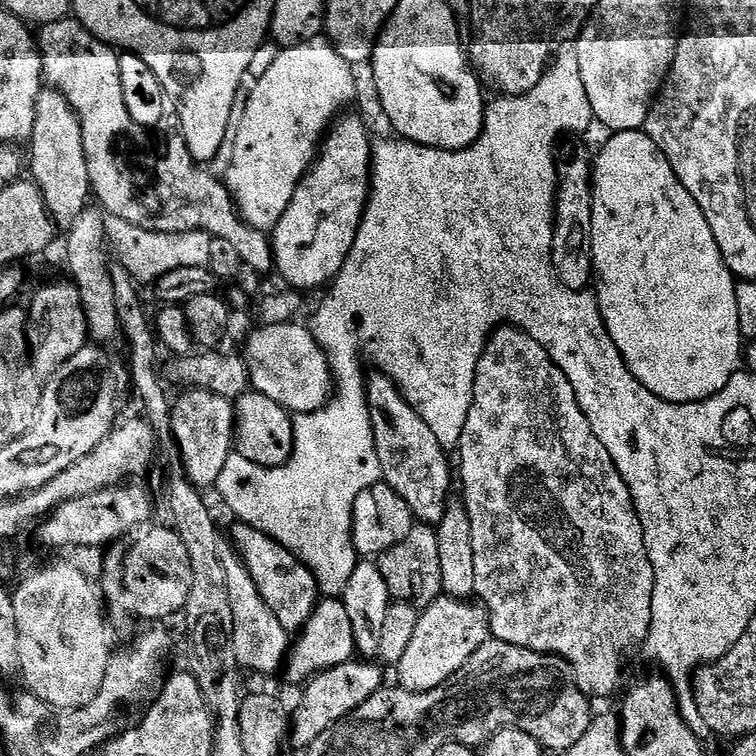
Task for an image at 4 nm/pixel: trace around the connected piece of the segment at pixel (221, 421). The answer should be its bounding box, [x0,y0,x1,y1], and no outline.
[172,388,236,486]

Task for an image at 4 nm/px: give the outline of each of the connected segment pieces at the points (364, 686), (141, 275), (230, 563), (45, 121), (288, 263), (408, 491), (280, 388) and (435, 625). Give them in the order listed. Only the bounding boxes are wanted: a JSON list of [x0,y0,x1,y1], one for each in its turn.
[[290,658,385,750],[104,214,214,284],[218,538,290,672],[30,88,91,230],[274,114,374,290],[366,370,454,526],[242,324,334,414],[394,594,493,692]]

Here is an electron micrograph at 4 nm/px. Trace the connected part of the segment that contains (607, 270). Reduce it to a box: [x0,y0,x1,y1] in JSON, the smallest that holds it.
[592,132,742,404]

